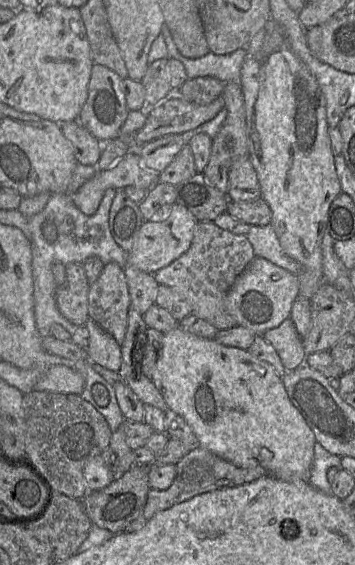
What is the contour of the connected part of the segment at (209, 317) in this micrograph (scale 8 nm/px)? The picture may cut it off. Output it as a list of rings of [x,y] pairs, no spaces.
[[[197,221],[189,249],[168,266],[155,272],[154,278],[159,285],[171,287],[180,294],[190,304],[191,314],[218,330],[225,330],[237,325],[226,311],[226,294],[254,257],[247,236],[224,230],[212,221]]]

